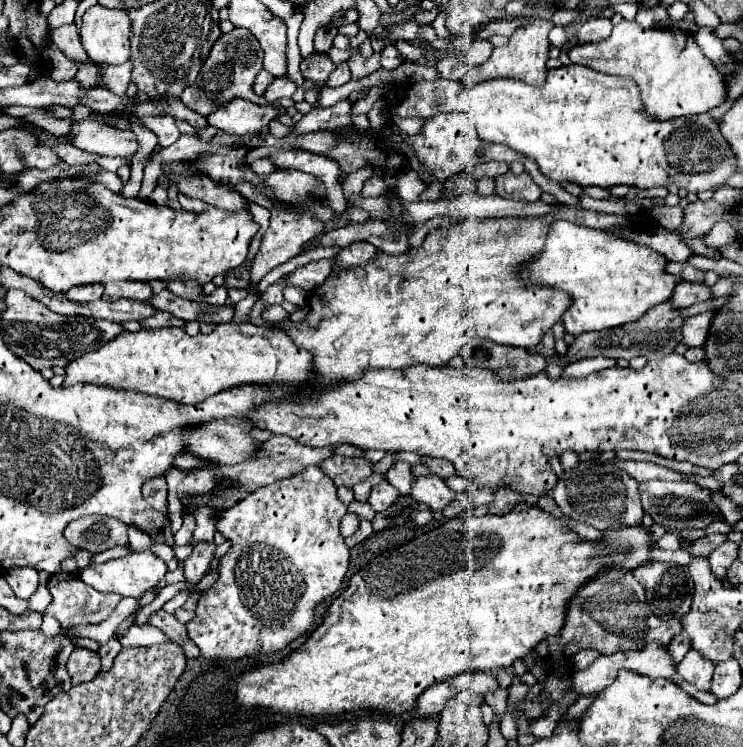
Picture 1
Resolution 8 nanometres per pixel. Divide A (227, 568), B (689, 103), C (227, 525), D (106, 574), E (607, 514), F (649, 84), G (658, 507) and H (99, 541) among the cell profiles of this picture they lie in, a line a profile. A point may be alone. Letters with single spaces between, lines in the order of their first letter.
A C
B F
D
E
G
H

